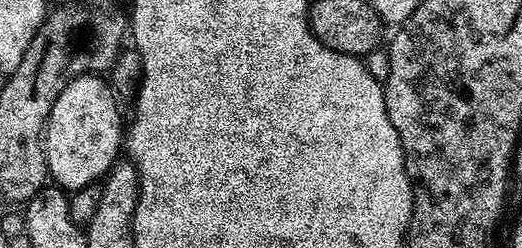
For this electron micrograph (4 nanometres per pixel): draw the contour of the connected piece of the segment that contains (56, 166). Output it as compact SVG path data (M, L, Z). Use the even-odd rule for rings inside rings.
M95 74L79 76L53 102L53 110L47 119L47 127L43 134L43 154L47 158L47 170L50 179L64 190L84 188L86 184L102 181L116 163L121 152L121 141L125 136L125 124L119 121L121 109L113 102L113 94L106 79Z

